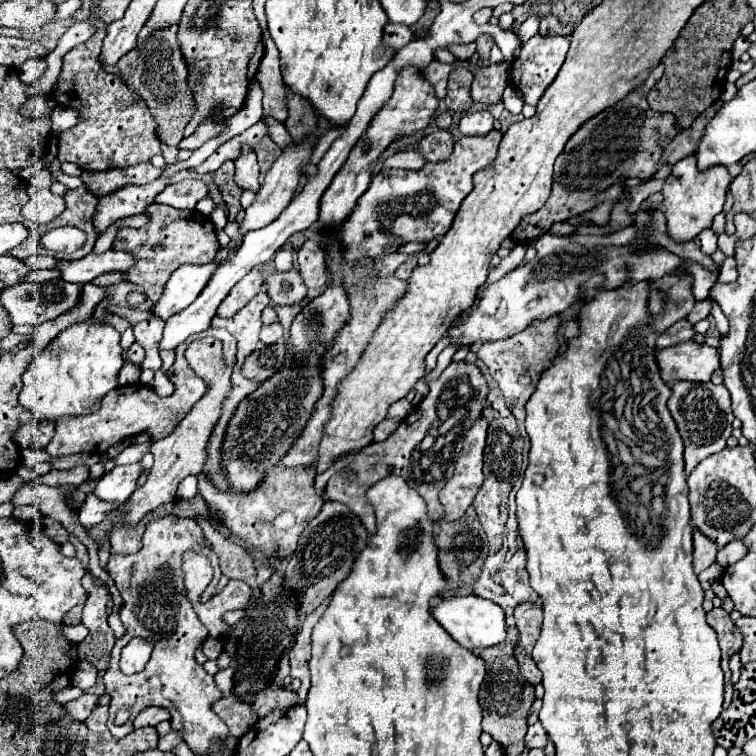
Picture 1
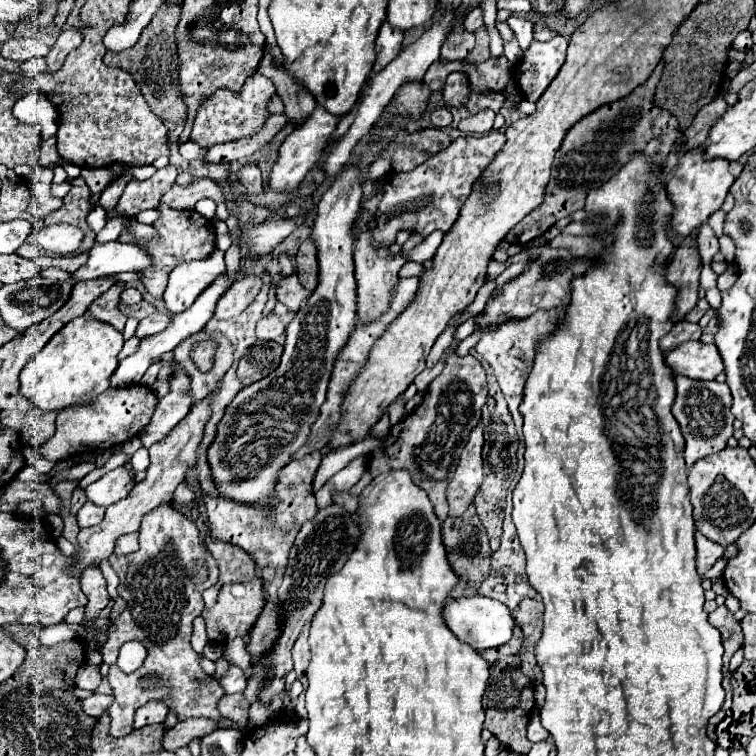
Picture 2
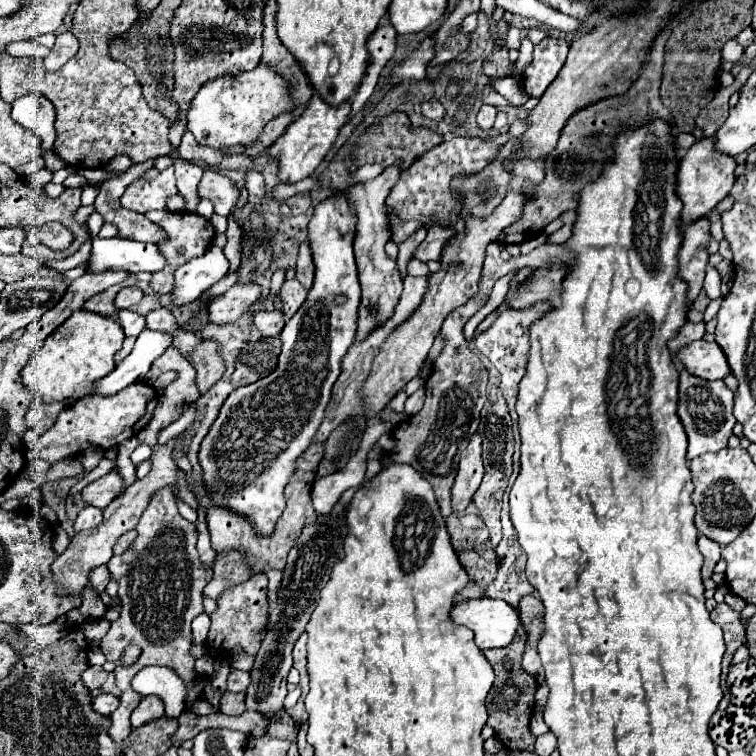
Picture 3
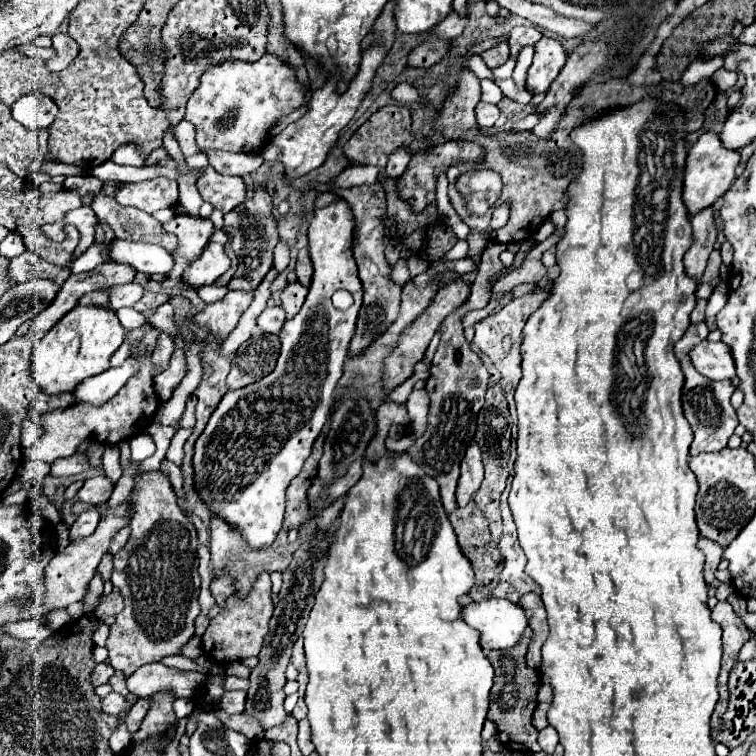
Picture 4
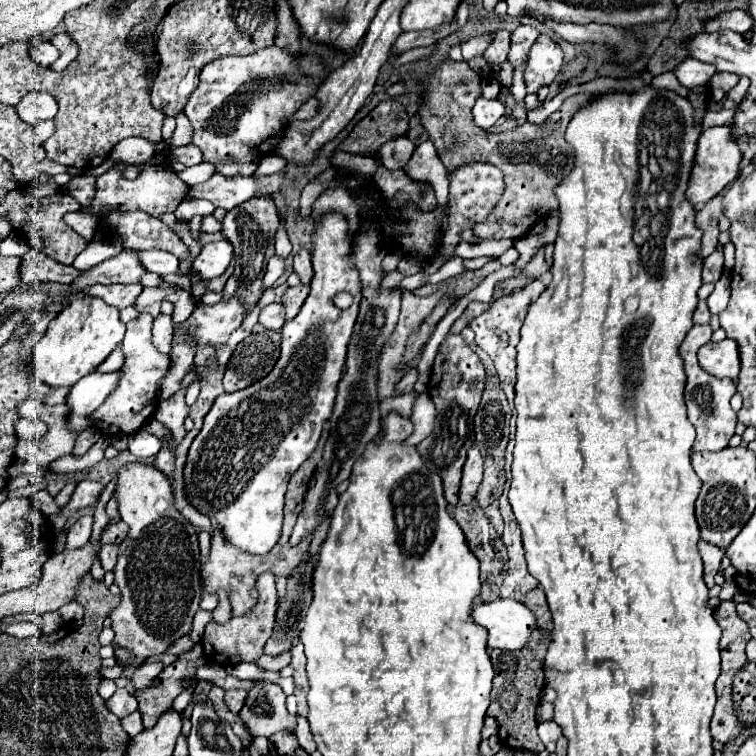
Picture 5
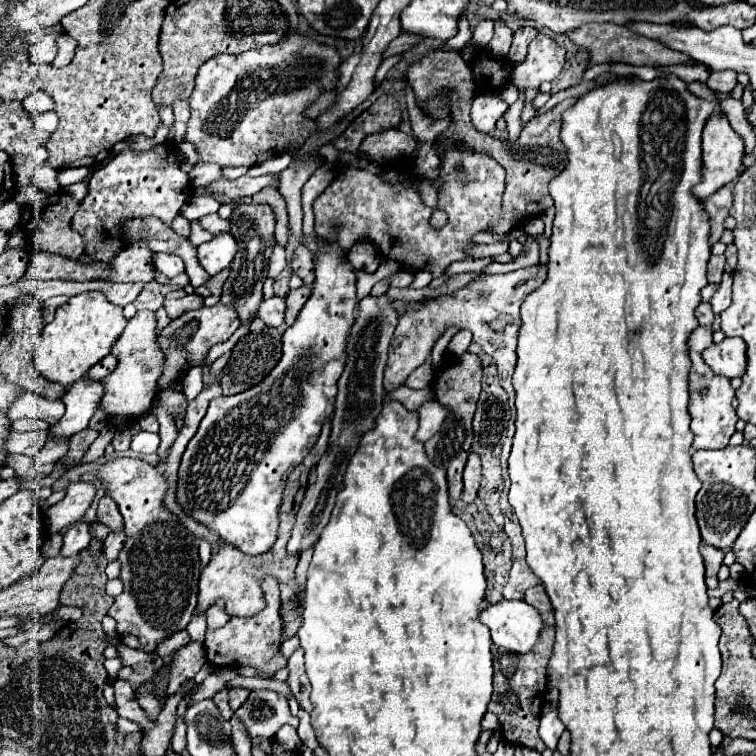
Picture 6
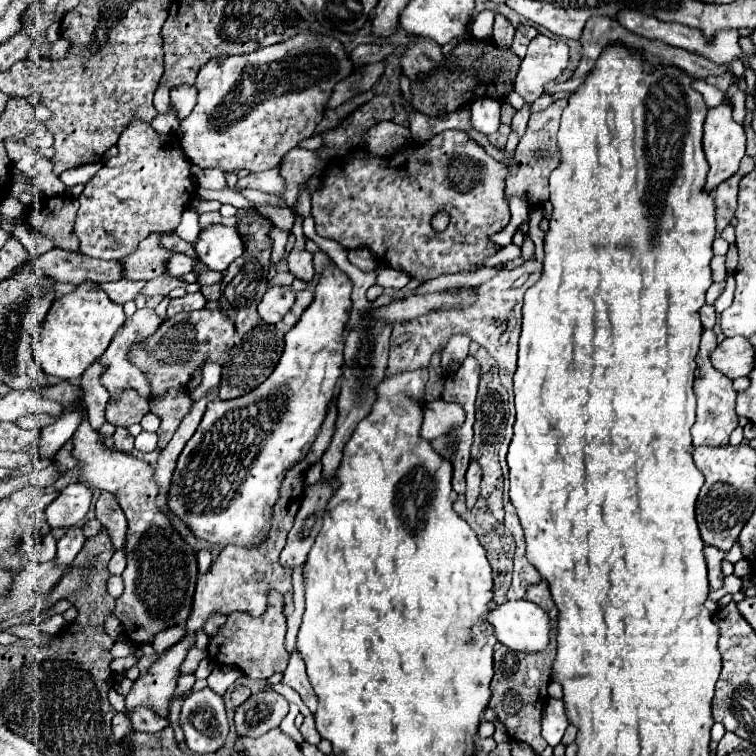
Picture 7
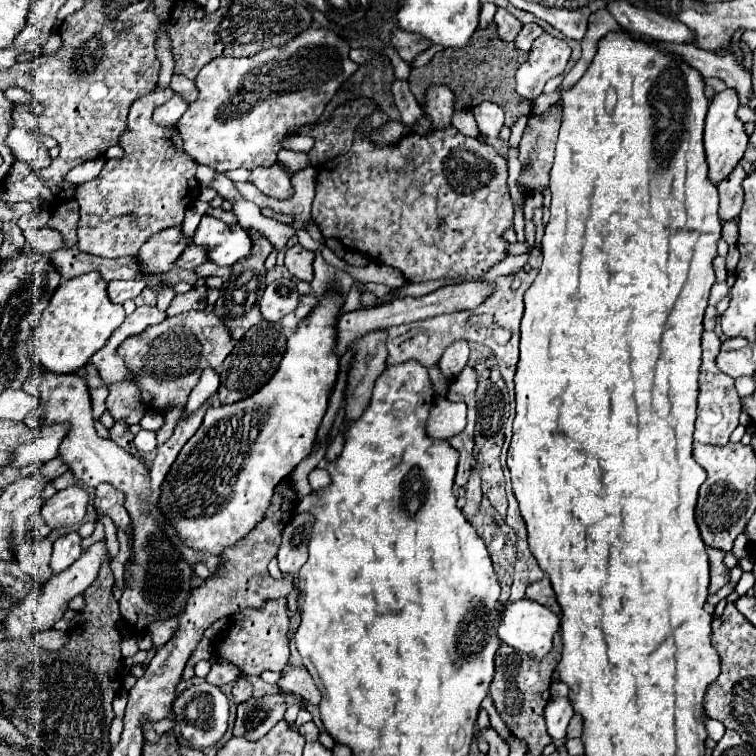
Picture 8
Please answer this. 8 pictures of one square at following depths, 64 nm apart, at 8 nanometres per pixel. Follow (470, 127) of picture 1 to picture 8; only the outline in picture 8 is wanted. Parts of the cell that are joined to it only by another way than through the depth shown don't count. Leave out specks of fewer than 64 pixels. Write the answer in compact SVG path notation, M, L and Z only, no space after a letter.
M482 102L480 106L474 106L474 118L482 136L498 138L500 128L504 126L504 110L498 104Z

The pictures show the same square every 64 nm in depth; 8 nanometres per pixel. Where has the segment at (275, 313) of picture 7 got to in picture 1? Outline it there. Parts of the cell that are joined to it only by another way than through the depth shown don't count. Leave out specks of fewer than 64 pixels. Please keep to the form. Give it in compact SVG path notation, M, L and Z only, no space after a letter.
M274 322L274 324L262 326L262 330L260 330L260 340L262 340L262 344L274 344L282 334L284 334L282 324L280 324L280 322Z

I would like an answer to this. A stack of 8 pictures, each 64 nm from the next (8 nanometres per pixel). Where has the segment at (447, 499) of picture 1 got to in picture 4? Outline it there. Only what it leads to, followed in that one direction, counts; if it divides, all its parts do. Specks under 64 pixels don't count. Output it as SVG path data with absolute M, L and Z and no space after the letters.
M474 442L462 460L462 474L458 480L458 490L456 490L456 502L458 506L466 506L476 490L480 488L480 482L484 478L484 466L482 466L482 452L478 444Z

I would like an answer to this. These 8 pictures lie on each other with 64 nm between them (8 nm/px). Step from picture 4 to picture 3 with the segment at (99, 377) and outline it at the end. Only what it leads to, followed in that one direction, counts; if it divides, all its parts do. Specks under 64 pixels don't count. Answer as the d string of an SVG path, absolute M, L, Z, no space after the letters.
M142 330L134 350L120 362L116 368L106 374L106 378L100 378L92 386L92 396L114 396L122 388L126 388L132 382L138 382L146 376L150 370L150 364L154 358L164 354L164 350L172 344L172 338L164 332L154 330Z

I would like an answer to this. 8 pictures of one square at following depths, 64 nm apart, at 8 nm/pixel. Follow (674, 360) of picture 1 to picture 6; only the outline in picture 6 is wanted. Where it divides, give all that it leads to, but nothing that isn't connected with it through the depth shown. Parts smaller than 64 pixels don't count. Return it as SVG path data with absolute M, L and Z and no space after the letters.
M724 338L720 344L704 350L702 358L714 374L726 378L742 376L746 372L746 342L742 342L742 338Z

